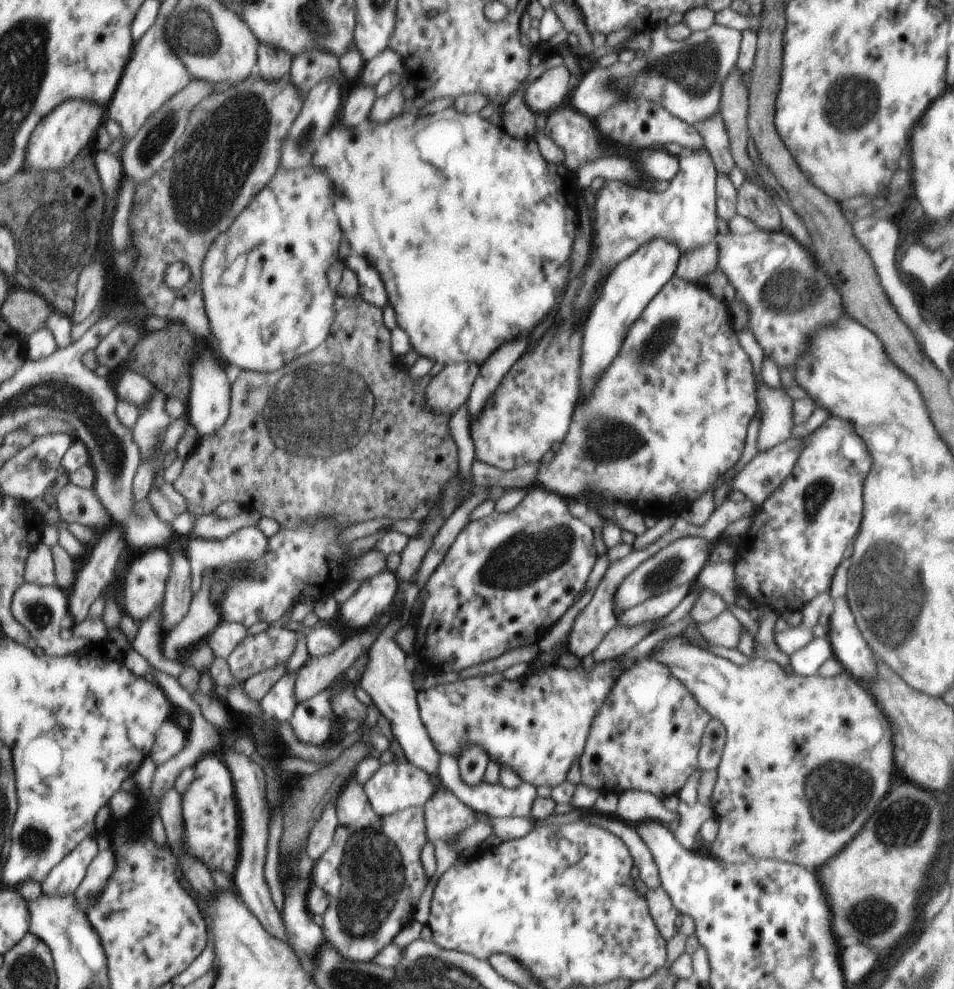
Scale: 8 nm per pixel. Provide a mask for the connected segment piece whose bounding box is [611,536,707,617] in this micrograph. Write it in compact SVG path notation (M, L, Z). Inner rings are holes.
M687 536L675 539L654 555L639 563L634 570L623 578L613 592L611 612L618 617L628 608L637 606L637 604L641 604L652 596L659 596L659 594L675 588L675 586L683 586L683 584L693 586L697 581L697 575L703 568L705 558L707 558L707 542L705 540Z

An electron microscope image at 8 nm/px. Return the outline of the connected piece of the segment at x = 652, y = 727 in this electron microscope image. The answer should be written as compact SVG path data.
M641 657L619 672L605 702L594 716L585 750L578 758L580 783L600 792L621 793L637 790L651 793L660 800L675 794L687 776L697 768L699 738L709 714L691 696L689 689L676 678L667 665Z

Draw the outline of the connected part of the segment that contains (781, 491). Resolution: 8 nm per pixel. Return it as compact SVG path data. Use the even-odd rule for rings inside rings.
M831 416L823 420L807 438L803 439L803 448L801 448L801 452L799 452L799 456L797 456L790 474L767 496L765 502L761 504L761 508L756 510L750 517L749 528L744 535L740 535L735 544L735 554L732 561L738 594L745 596L745 598L757 606L766 606L776 614L785 614L800 610L813 596L817 596L821 592L827 592L829 582L831 582L831 577L839 564L839 560L841 560L847 544L853 540L853 536L857 532L857 526L859 526L859 520L861 520L861 484L863 484L863 478L867 476L867 472L869 472L869 452L865 450L865 442L854 431L854 425L851 424L851 421Z

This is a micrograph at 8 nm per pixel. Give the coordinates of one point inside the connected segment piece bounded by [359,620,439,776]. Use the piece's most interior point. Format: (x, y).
(387, 681)

